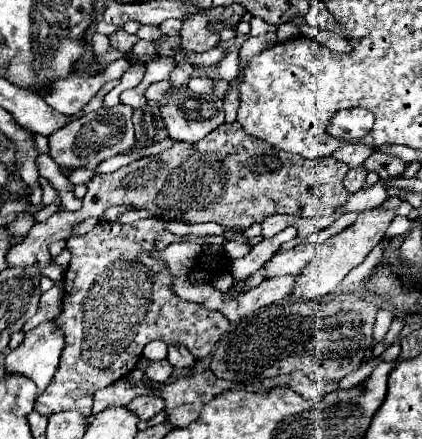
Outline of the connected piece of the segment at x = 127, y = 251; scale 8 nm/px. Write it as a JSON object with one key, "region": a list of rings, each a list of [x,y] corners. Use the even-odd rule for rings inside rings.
{"region":[[[161,217],[139,219],[129,225],[101,221],[89,233],[67,239],[71,263],[63,277],[63,311],[57,317],[57,323],[65,333],[65,349],[61,353],[61,363],[53,381],[35,401],[35,411],[39,415],[53,415],[59,411],[79,411],[83,415],[91,413],[93,393],[97,389],[105,389],[117,379],[127,377],[137,367],[143,347],[153,339],[163,339],[165,343],[183,343],[195,359],[203,359],[229,329],[227,317],[223,317],[219,311],[207,309],[199,303],[183,301],[173,293],[173,277],[167,273],[167,263],[151,255],[151,251],[157,251],[155,237],[167,233],[165,225],[167,221]]]}

